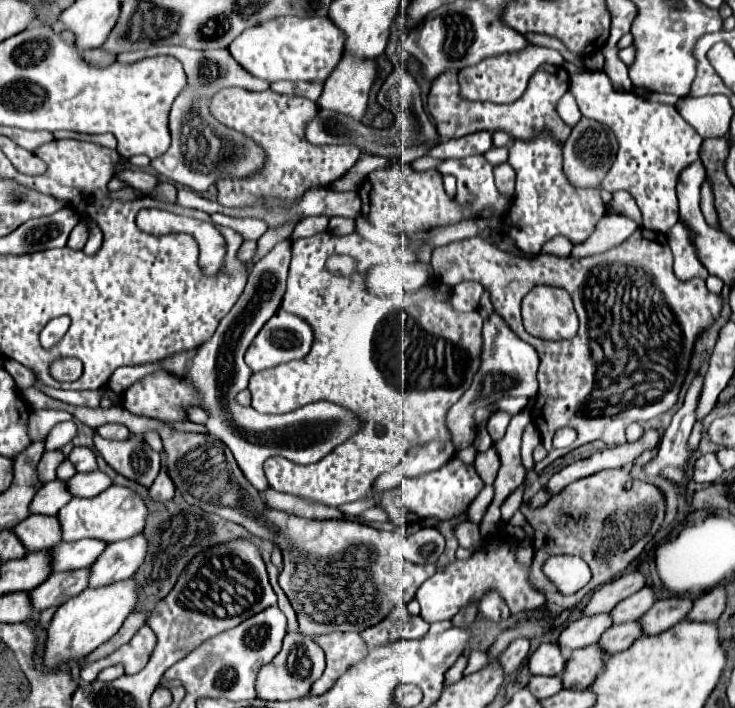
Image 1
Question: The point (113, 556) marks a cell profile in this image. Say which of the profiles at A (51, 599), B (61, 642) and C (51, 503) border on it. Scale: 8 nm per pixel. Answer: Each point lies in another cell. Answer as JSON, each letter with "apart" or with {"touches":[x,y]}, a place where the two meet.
{"A":{"touches":[87,577]},"B":{"touches":[109,584]},"C":"apart"}

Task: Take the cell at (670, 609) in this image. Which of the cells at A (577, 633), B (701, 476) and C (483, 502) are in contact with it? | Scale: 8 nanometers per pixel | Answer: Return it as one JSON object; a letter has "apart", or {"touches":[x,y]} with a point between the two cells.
{"A":"apart","B":"apart","C":"apart"}

